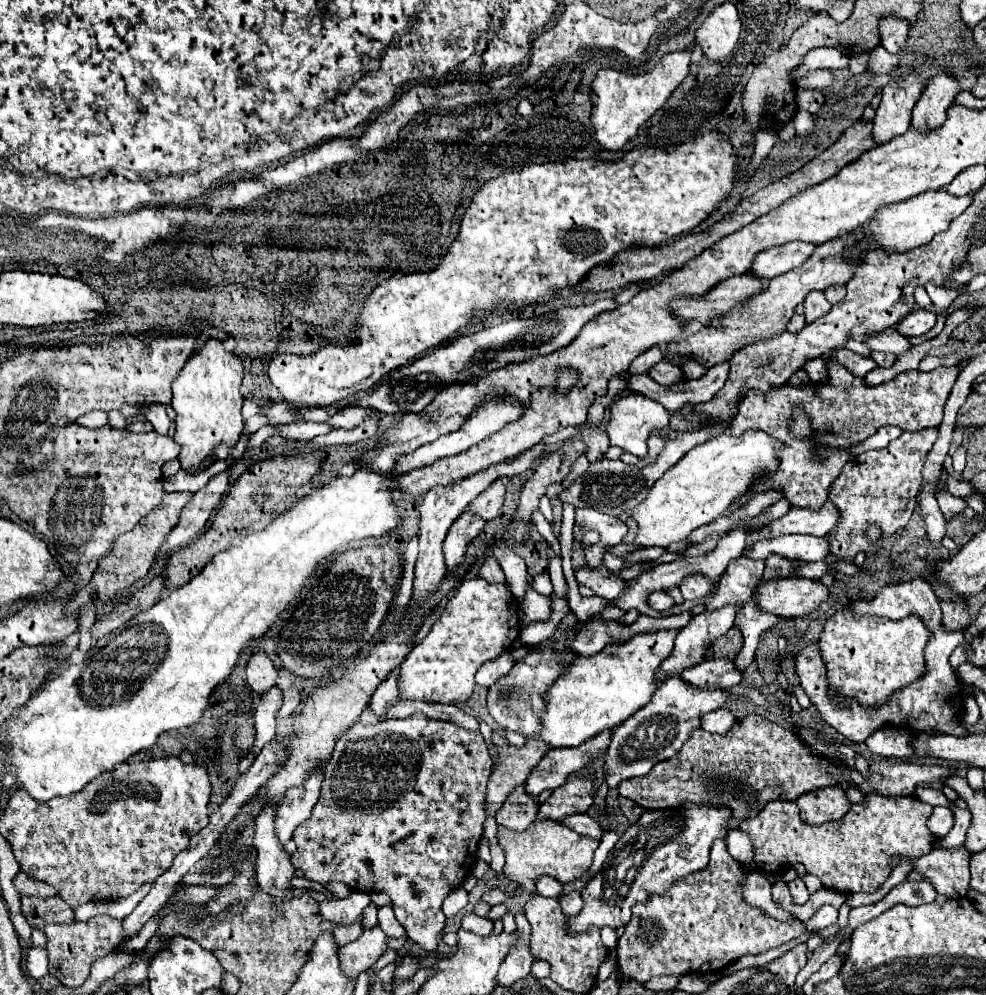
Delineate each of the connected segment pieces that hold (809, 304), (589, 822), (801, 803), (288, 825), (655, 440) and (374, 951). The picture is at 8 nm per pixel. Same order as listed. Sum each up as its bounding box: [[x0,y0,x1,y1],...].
[[804,292,830,324],[562,814,602,840],[796,786,852,824],[276,772,322,844],[642,436,666,464],[340,924,388,978]]

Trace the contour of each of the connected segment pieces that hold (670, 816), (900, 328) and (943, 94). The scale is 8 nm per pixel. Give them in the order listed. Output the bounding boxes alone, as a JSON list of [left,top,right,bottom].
[[566,802,732,934],[896,310,936,336],[912,74,960,130]]

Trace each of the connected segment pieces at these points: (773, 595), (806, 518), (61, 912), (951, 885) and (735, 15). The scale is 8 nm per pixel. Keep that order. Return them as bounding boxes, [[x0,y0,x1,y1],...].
[[758,578,830,618],[750,500,840,544],[20,896,76,928],[890,848,970,898],[696,2,742,62]]

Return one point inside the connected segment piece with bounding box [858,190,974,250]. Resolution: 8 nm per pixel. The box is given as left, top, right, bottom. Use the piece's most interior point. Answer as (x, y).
(910, 225)

